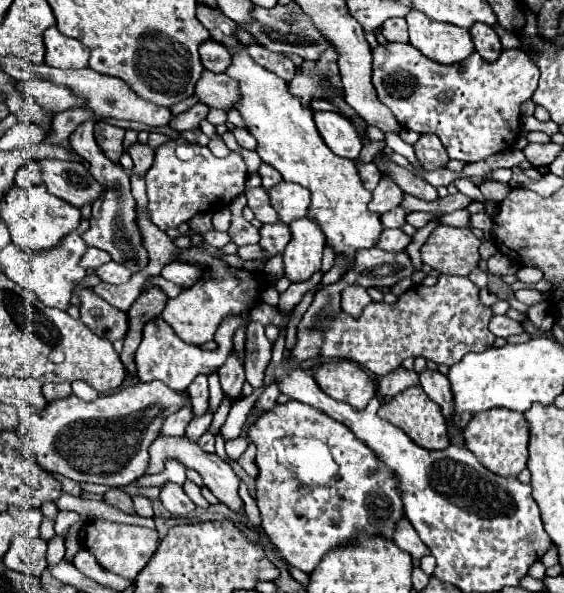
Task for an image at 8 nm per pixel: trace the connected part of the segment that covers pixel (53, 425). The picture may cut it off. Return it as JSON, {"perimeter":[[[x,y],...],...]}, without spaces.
{"perimeter":[[[149,382],[149,384],[135,384],[123,388],[109,396],[99,396],[95,402],[83,402],[75,394],[67,400],[51,402],[45,410],[35,414],[35,460],[37,464],[53,474],[61,474],[65,478],[77,482],[91,482],[91,484],[105,484],[105,486],[127,486],[135,482],[149,464],[147,448],[157,438],[157,430],[161,430],[161,422],[181,410],[185,406],[189,394],[175,392],[163,382]]]}

